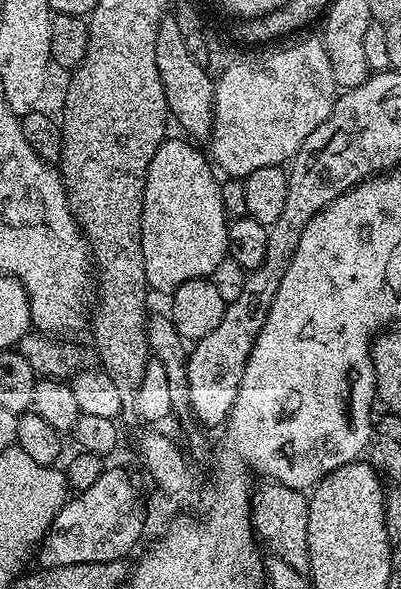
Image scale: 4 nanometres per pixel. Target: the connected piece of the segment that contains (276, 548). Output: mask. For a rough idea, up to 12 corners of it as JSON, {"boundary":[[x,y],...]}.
{"boundary":[[262,482],[250,518],[269,555],[306,572],[305,491]]}

